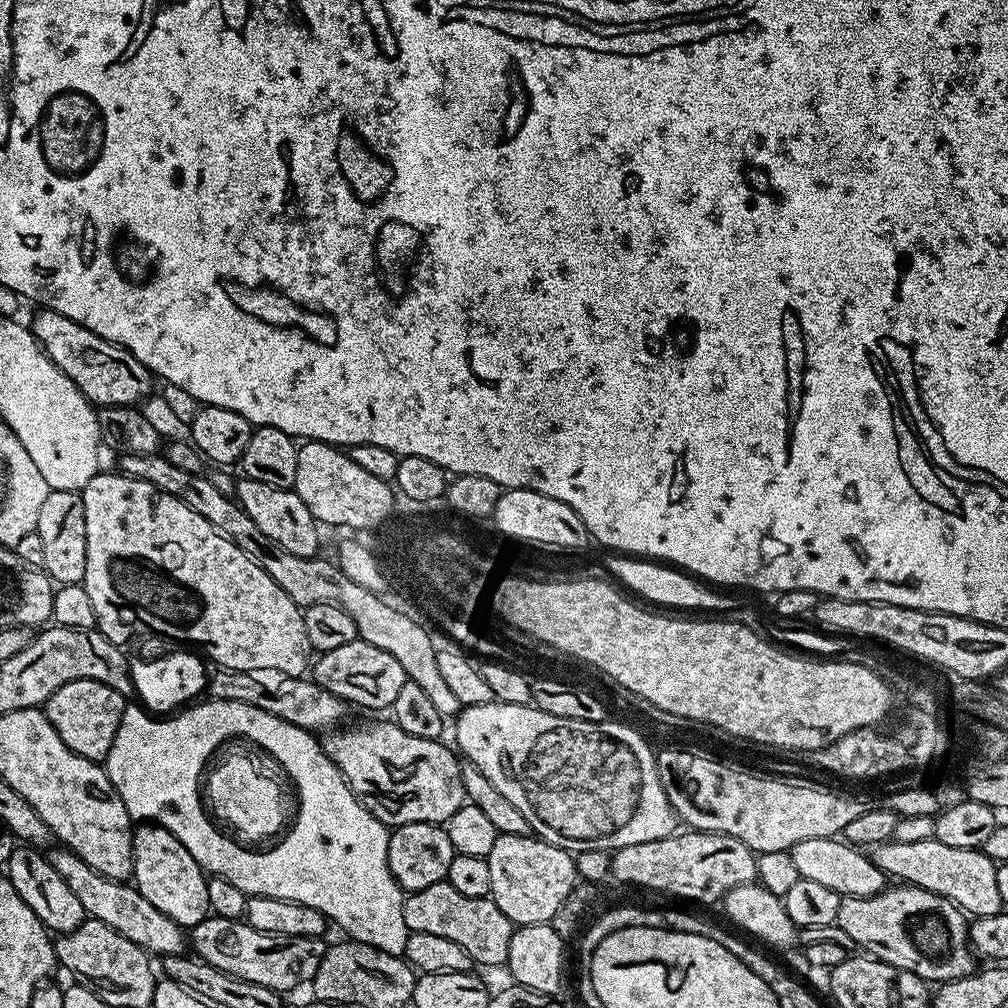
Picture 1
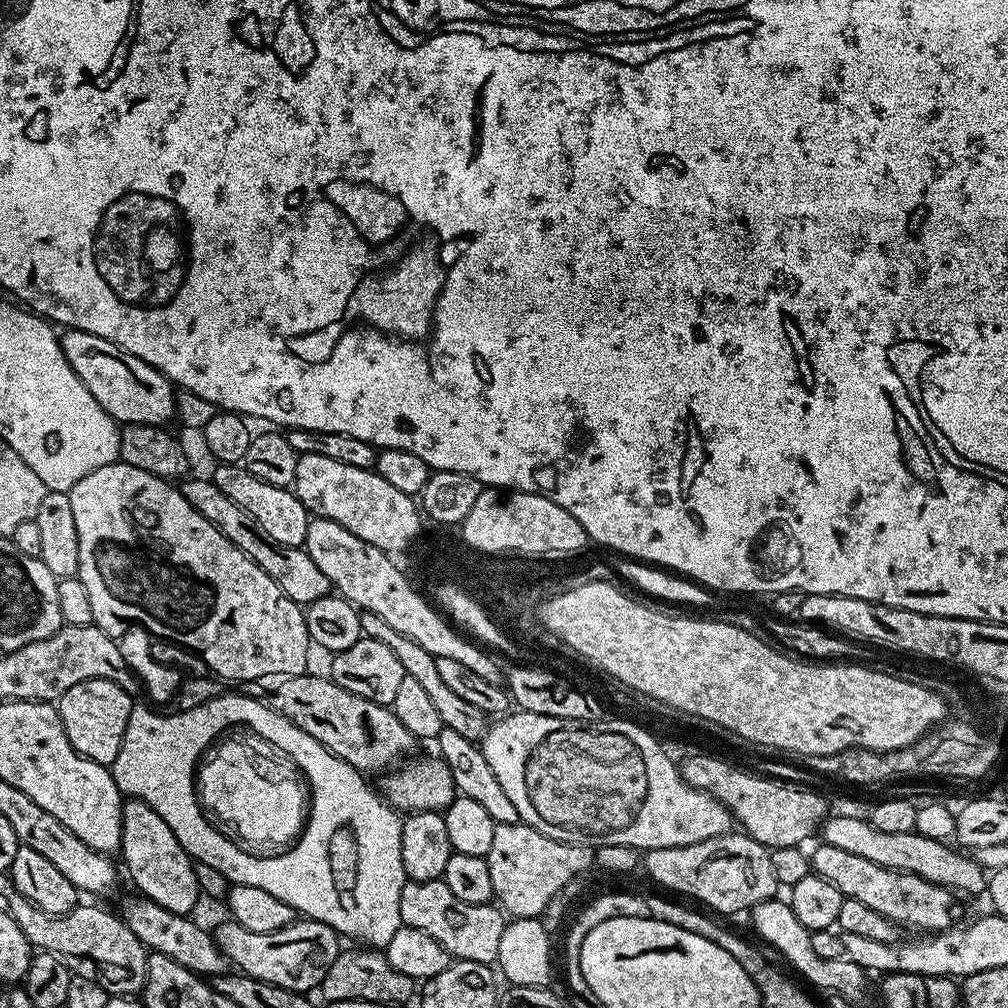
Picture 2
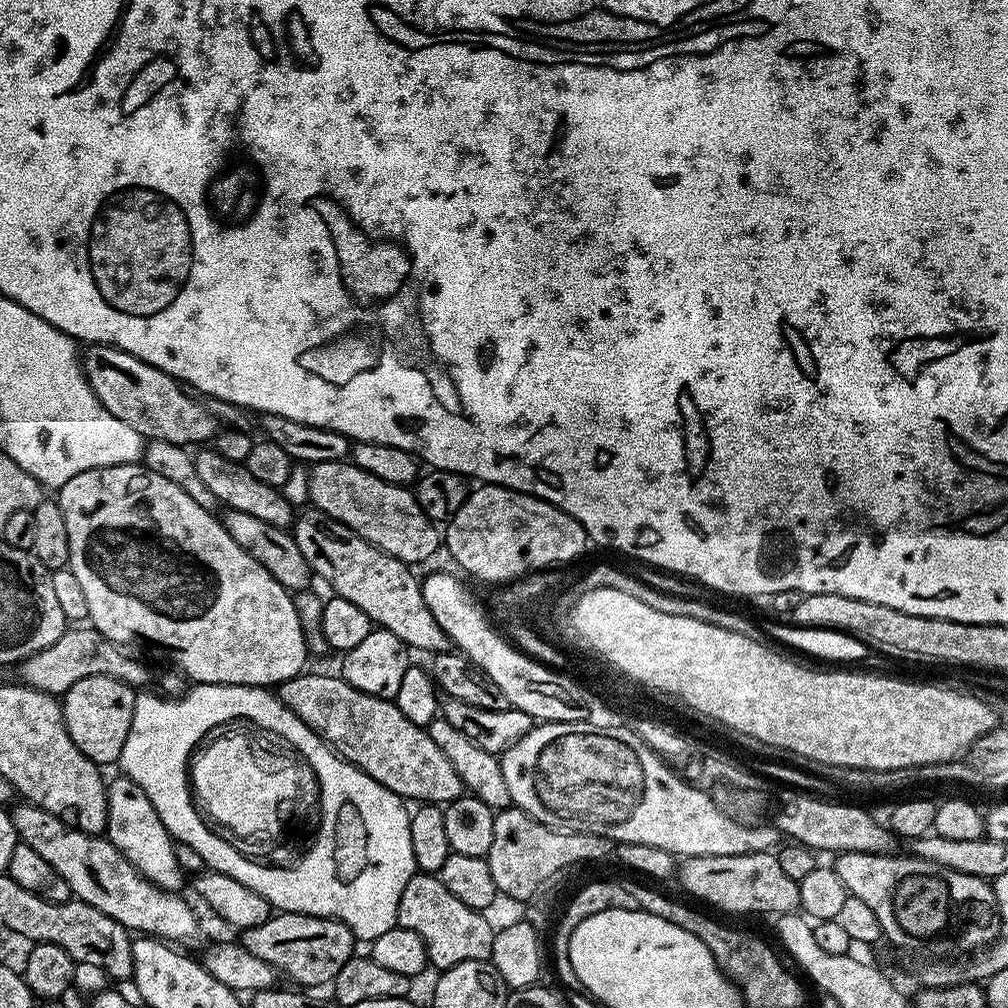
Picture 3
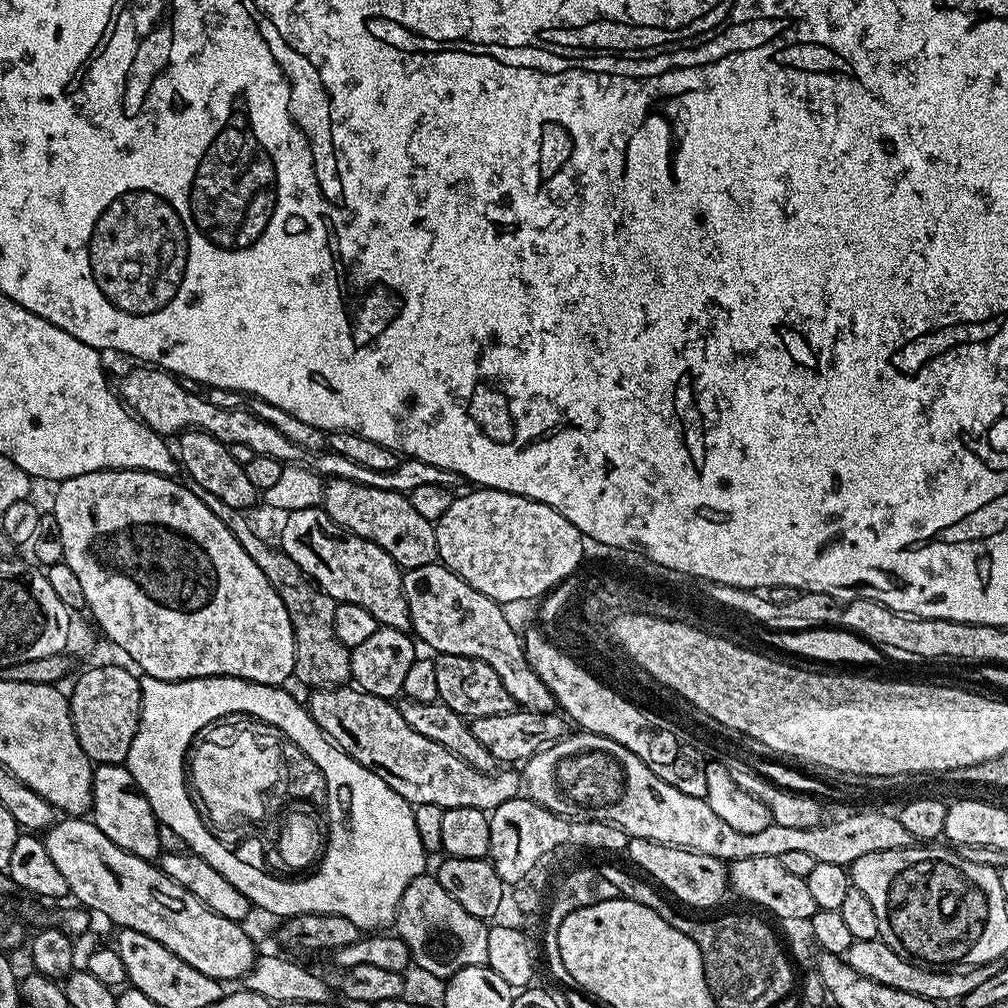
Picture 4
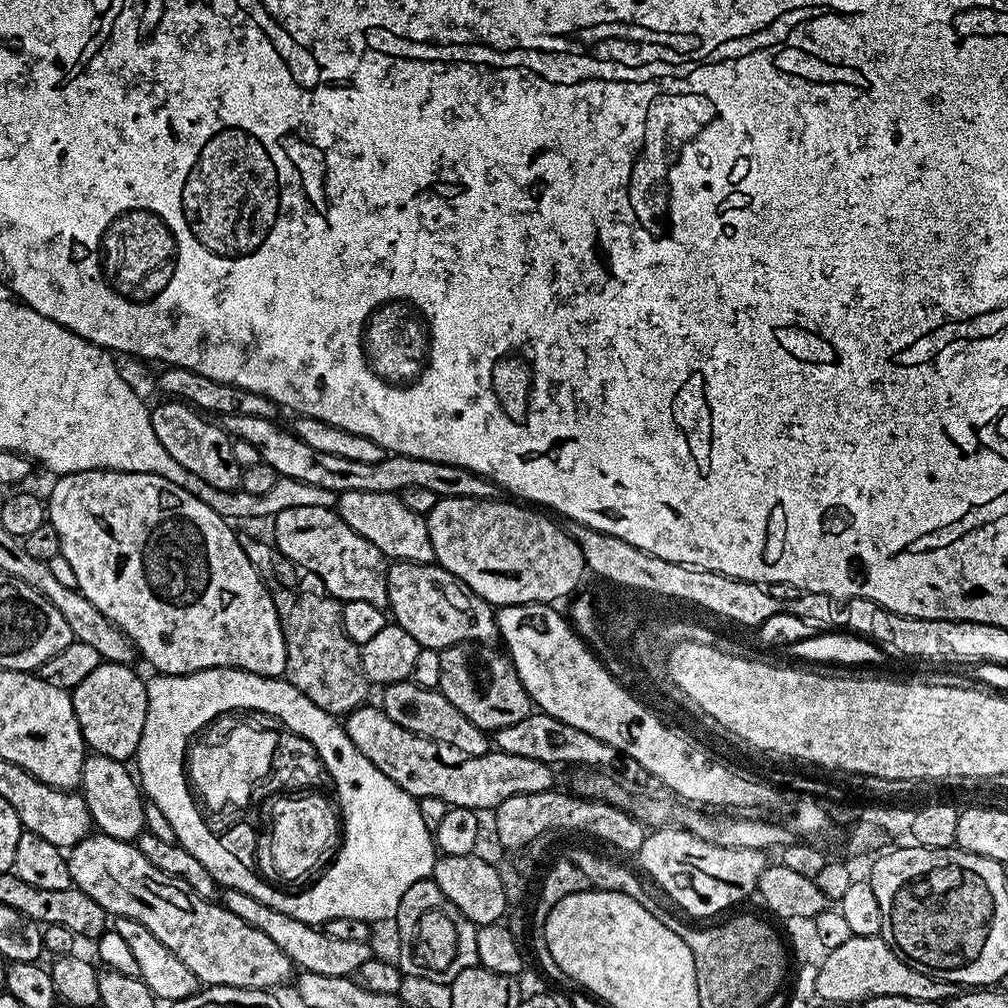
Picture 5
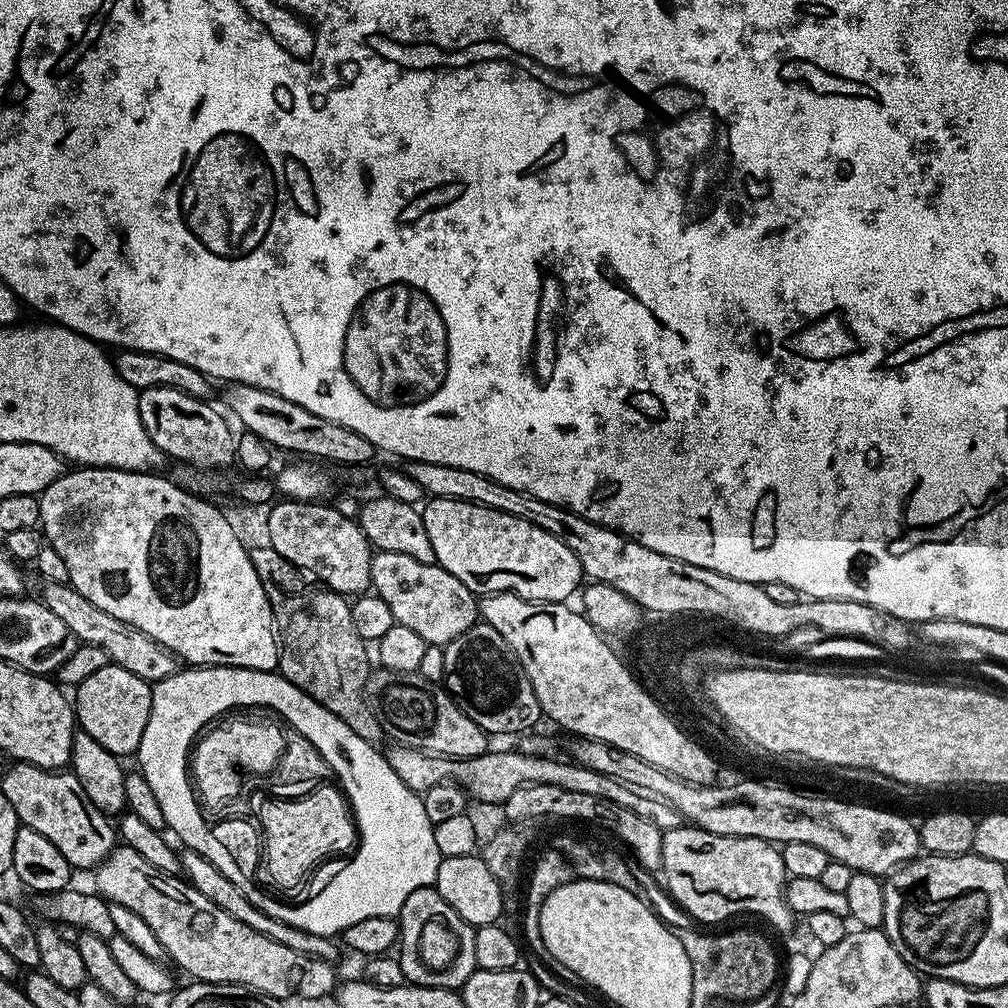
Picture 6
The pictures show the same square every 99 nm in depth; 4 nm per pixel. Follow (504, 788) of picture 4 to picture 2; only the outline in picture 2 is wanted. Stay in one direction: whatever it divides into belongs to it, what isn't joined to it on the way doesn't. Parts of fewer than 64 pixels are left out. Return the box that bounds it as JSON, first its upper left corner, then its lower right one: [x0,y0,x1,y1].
[242,674,417,774]

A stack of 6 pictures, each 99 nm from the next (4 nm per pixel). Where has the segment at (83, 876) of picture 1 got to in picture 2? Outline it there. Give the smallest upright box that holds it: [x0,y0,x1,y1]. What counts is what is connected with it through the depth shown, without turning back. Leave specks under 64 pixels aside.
[118,894,226,978]

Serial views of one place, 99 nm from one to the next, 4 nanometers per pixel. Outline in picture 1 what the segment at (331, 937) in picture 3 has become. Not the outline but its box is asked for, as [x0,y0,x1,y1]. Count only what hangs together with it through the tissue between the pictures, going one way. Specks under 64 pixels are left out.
[188,915,327,994]

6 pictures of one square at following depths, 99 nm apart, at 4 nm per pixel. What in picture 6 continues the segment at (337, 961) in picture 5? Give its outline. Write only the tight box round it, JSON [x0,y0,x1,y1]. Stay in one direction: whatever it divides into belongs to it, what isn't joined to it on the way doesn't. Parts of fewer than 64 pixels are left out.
[178,847,338,964]

